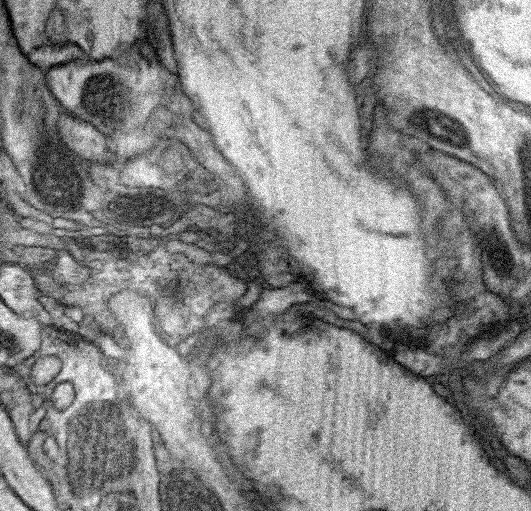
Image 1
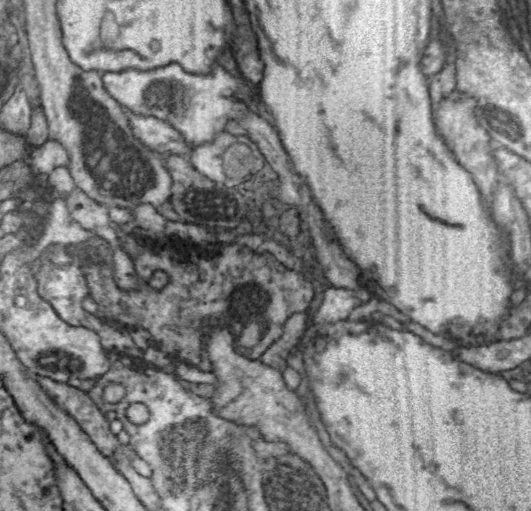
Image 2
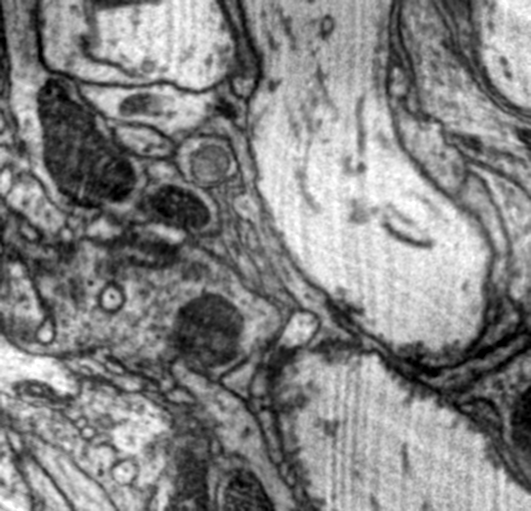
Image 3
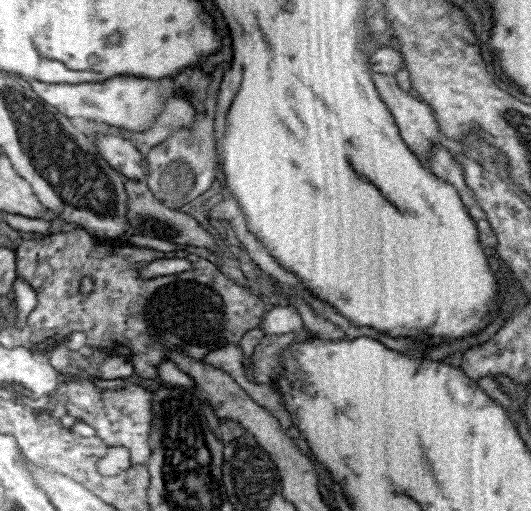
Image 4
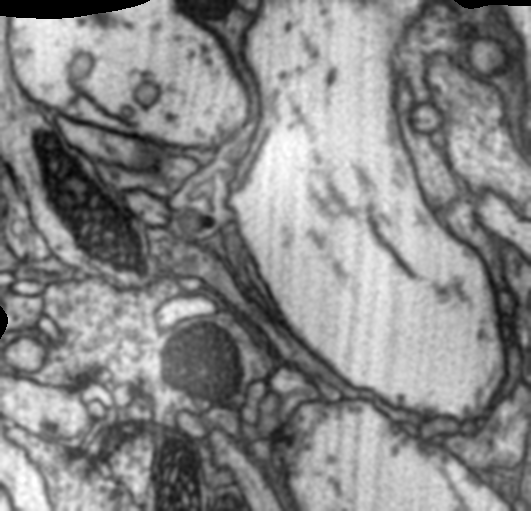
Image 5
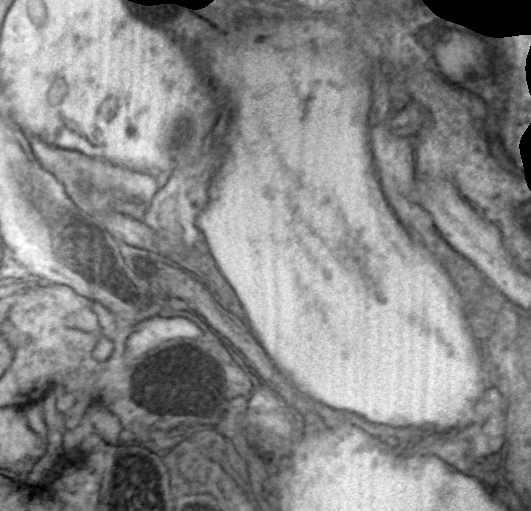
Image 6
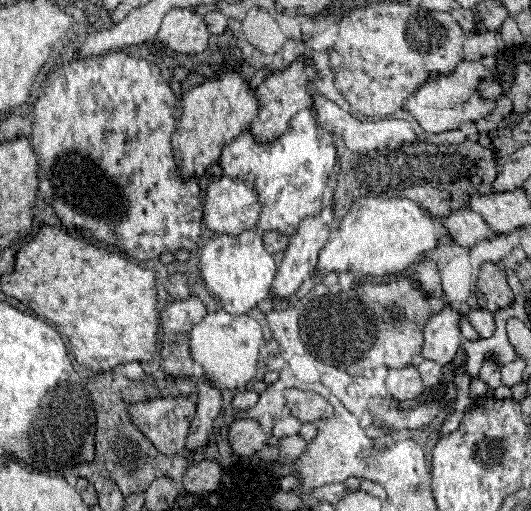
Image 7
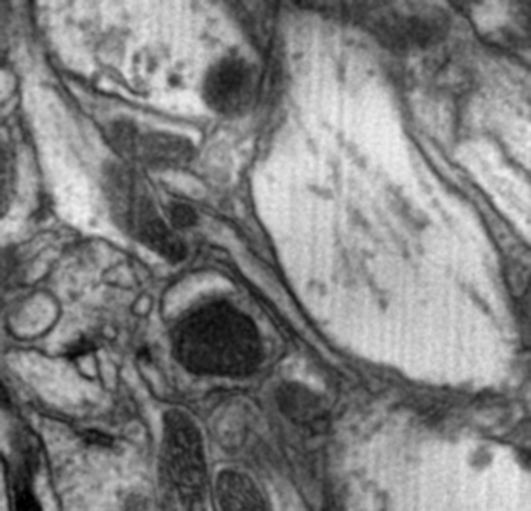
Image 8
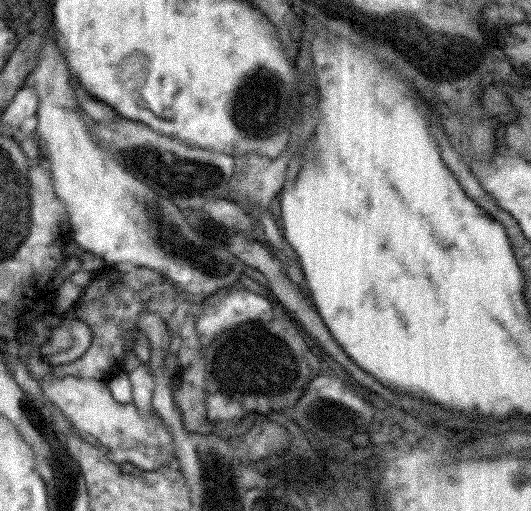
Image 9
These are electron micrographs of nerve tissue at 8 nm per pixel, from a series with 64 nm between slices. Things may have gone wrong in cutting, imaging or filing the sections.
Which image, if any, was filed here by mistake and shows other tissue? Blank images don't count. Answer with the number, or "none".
7

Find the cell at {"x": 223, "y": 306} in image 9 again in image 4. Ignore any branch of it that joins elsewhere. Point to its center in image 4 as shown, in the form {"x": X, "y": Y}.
{"x": 164, "y": 267}

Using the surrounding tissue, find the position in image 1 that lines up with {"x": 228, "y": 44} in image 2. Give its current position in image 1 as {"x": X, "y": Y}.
{"x": 150, "y": 36}

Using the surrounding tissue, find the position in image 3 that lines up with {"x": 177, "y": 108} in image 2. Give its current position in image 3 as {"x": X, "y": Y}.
{"x": 158, "y": 116}

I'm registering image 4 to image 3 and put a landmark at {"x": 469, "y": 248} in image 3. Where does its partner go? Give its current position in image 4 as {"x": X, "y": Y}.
{"x": 446, "y": 220}

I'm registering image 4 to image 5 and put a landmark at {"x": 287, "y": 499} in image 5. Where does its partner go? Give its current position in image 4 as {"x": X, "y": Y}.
{"x": 308, "y": 437}

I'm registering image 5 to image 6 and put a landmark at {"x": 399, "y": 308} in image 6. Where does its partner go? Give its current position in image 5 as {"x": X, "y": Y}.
{"x": 433, "y": 283}

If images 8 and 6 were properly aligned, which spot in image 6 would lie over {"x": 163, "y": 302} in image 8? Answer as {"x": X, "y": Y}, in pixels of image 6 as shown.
{"x": 127, "y": 348}

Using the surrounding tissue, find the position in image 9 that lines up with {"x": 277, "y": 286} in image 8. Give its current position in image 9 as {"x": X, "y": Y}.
{"x": 308, "y": 310}

